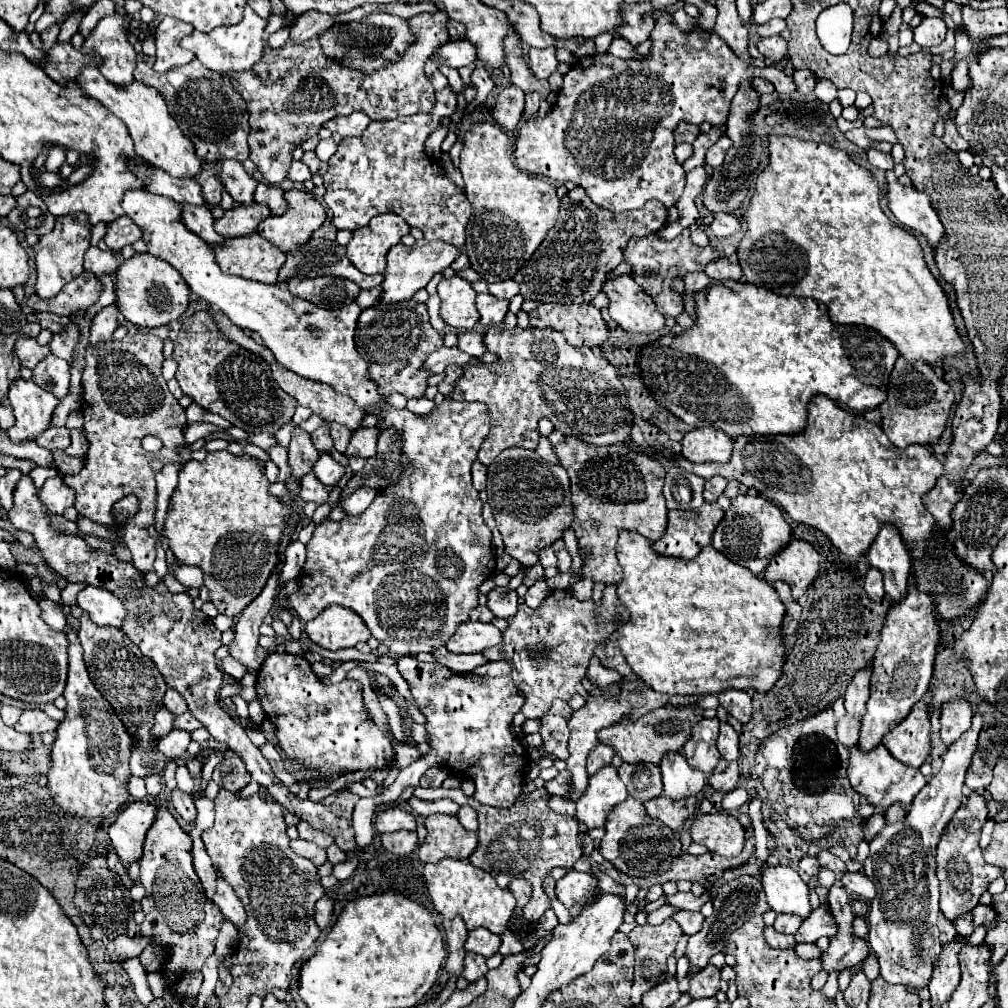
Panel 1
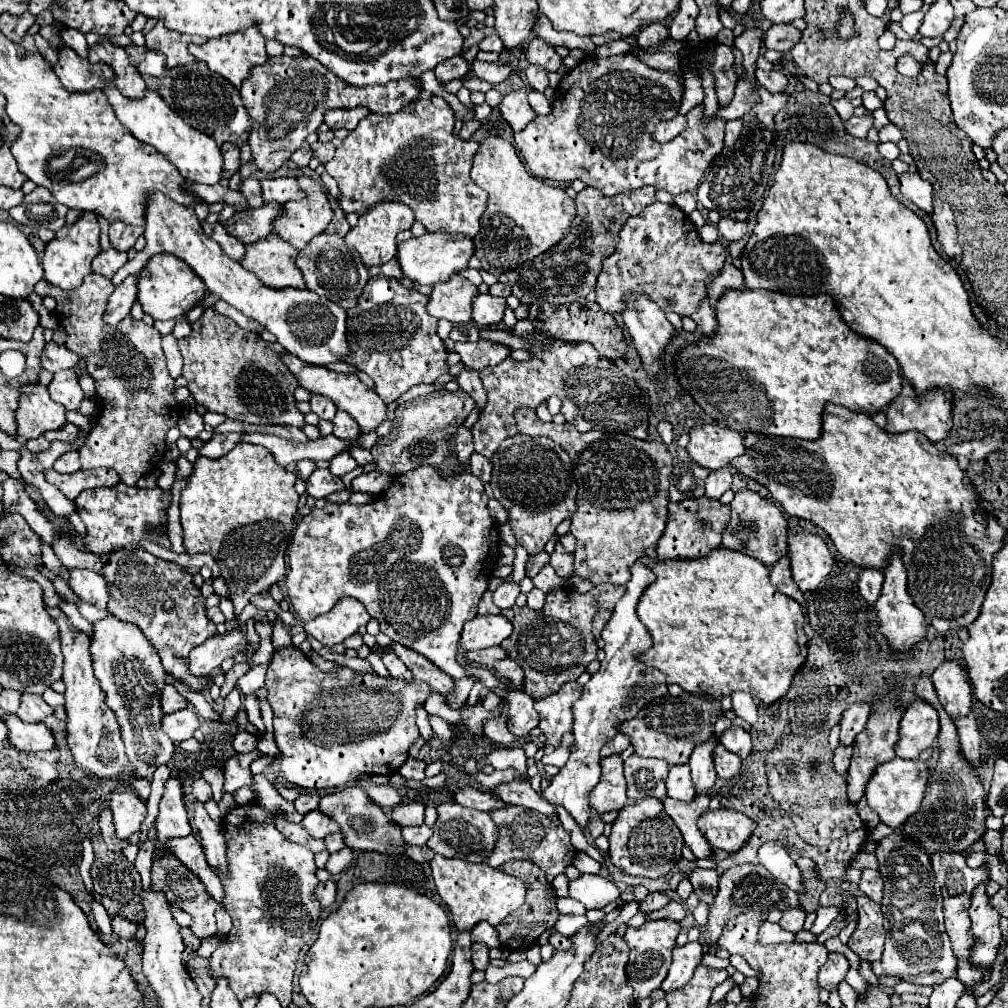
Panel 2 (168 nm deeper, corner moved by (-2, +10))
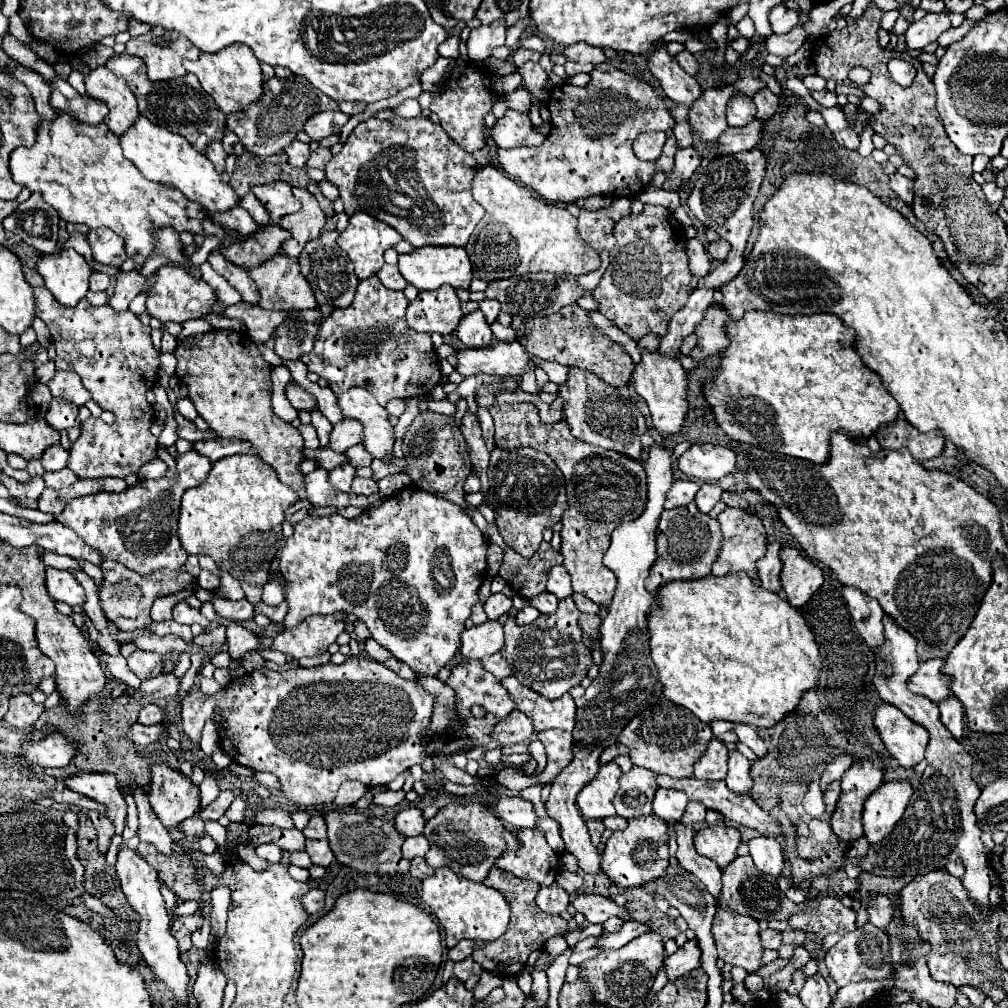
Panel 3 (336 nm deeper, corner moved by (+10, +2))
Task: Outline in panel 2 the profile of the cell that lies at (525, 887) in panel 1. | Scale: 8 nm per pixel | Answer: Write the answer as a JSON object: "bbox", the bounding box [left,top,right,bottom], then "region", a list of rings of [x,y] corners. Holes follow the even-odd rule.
{"bbox":[496,861,560,951],"region":[[[506,861],[500,868],[506,871],[508,875],[518,877],[524,885],[526,885],[526,903],[522,905],[522,909],[518,909],[516,913],[510,915],[510,919],[504,919],[496,931],[500,937],[500,945],[514,951],[514,949],[528,949],[536,943],[536,939],[550,927],[554,927],[554,923],[558,921],[560,912],[556,907],[556,895],[548,883],[548,879],[544,877],[542,869],[538,869],[534,863],[530,861]]]}

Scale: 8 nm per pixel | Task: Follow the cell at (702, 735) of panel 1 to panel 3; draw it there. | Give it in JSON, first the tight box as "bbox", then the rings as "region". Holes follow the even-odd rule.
{"bbox":[682,801,706,831],"region":[[[690,801],[690,803],[686,805],[686,811],[684,811],[682,819],[684,819],[686,823],[696,825],[696,831],[698,831],[698,829],[704,827],[704,825],[702,825],[702,821],[704,821],[704,813],[706,813],[706,807],[704,807],[700,801]]]}

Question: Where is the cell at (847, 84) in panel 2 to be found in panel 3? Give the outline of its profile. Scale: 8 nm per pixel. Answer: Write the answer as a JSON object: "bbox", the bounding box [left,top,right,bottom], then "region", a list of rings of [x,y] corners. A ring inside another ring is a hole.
{"bbox":[802,75,826,91],"region":[[[808,75],[802,79],[802,83],[806,85],[808,91],[824,91],[824,87],[826,87],[826,79],[820,75]]]}

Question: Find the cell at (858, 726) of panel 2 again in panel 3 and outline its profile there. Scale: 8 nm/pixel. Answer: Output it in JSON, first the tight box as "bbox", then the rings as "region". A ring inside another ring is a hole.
{"bbox":[820,753,854,791],"region":[[[840,753],[840,755],[836,755],[836,757],[828,763],[826,771],[822,773],[822,783],[820,783],[822,791],[826,789],[826,785],[828,785],[830,781],[840,781],[842,773],[852,765],[852,761],[854,761],[854,757],[852,757],[850,753]]]}

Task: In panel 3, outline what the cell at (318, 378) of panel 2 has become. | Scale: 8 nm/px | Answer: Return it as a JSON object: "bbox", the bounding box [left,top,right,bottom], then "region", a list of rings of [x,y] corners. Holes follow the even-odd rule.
{"bbox":[338,387,394,459],"region":[[[352,387],[338,395],[338,407],[346,419],[356,419],[362,423],[362,445],[370,455],[384,459],[384,455],[392,453],[394,431],[388,423],[388,411],[372,397],[372,393],[360,387]]]}

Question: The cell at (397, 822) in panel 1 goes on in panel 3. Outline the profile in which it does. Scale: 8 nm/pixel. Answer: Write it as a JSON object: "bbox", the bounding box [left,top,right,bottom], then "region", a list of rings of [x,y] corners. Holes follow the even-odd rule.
{"bbox":[394,807,424,837],"region":[[[418,807],[402,809],[402,811],[394,817],[394,825],[396,825],[398,833],[402,833],[404,837],[420,835],[422,829],[424,829],[424,817],[422,817],[422,811],[420,811]]]}

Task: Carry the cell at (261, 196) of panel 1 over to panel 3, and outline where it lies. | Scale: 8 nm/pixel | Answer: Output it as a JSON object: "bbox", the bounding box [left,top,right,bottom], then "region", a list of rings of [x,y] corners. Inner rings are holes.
{"bbox":[252,181,300,223],"region":[[[276,181],[276,183],[268,183],[268,185],[256,185],[256,187],[252,187],[252,193],[268,209],[270,219],[274,223],[278,223],[284,215],[300,209],[300,201],[292,195],[292,187],[284,181]]]}

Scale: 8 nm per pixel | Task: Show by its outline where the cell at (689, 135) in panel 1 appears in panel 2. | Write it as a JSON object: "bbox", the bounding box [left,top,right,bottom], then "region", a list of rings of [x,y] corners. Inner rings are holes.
{"bbox":[654,115,686,143],"region":[[[676,115],[676,117],[670,119],[670,121],[662,121],[662,123],[656,125],[656,129],[654,129],[656,141],[658,141],[658,143],[668,143],[668,141],[672,141],[678,133],[684,131],[684,127],[686,127],[686,117],[682,117],[682,115]]]}

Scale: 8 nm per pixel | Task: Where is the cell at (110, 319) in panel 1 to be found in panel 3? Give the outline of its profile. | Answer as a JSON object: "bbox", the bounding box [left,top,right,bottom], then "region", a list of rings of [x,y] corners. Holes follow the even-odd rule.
{"bbox":[110,271,146,313],"region":[[[130,271],[130,273],[120,273],[118,281],[116,281],[116,289],[114,289],[114,295],[110,297],[110,307],[120,313],[120,311],[126,311],[130,301],[142,293],[146,287],[146,279],[136,273],[136,271]]]}

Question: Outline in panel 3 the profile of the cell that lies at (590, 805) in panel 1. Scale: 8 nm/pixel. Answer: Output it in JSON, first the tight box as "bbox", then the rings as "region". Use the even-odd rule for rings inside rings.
{"bbox":[578,761,620,819],"region":[[[614,761],[600,765],[596,777],[578,793],[578,809],[586,819],[604,819],[616,815],[612,799],[618,789],[620,767]]]}

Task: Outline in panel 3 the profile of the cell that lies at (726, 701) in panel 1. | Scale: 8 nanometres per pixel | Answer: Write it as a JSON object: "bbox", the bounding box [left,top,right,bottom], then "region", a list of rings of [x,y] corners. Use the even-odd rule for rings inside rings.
{"bbox":[732,723,766,757],"region":[[[732,723],[732,731],[738,735],[738,741],[742,741],[744,745],[748,745],[758,757],[762,757],[766,753],[766,747],[762,743],[762,739],[756,733],[756,727],[746,725],[746,723]]]}

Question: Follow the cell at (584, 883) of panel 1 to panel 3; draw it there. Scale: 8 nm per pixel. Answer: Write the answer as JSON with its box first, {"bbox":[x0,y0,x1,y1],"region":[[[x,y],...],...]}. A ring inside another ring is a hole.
{"bbox":[570,893,626,923],"region":[[[576,893],[576,895],[572,895],[570,905],[576,911],[584,913],[584,917],[590,923],[604,923],[612,915],[626,915],[626,909],[624,907],[618,907],[612,899],[602,897],[602,895],[594,895],[594,893],[592,895]]]}

